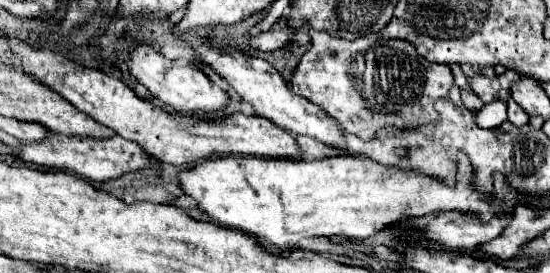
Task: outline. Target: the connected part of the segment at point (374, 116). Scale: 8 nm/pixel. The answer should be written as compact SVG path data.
M303 23L303 30L311 36L311 49L297 65L291 89L325 109L347 133L363 141L373 141L371 137L383 127L417 129L439 119L435 101L447 97L449 89L455 85L449 65L427 61L417 53L415 45L405 39L369 35L359 41L345 41L315 31L308 23Z

